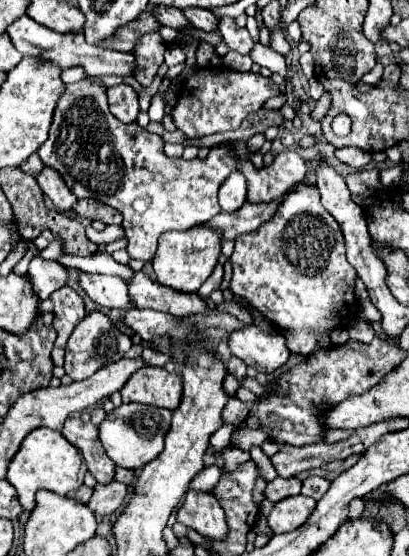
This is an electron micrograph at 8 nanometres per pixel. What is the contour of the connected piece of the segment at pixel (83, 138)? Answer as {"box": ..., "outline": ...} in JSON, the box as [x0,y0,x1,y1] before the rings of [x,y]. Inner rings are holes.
{"box":[37,80,237,262],"outline":[[[79,80],[75,84],[67,84],[65,92],[57,100],[53,110],[53,122],[49,128],[49,138],[37,150],[41,162],[61,174],[69,190],[77,198],[95,198],[123,216],[125,236],[129,240],[127,252],[131,258],[139,258],[149,262],[157,250],[157,238],[167,230],[189,230],[193,226],[209,222],[215,214],[219,214],[217,190],[221,182],[237,170],[235,154],[227,146],[213,146],[209,150],[207,160],[181,160],[169,158],[163,154],[163,138],[157,134],[149,134],[145,128],[137,126],[137,122],[121,124],[113,114],[109,114],[105,102],[105,88],[87,80]]]}

